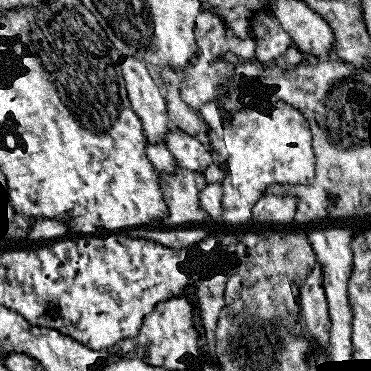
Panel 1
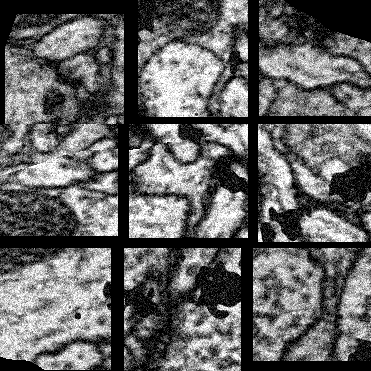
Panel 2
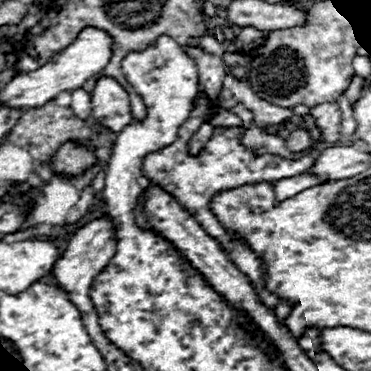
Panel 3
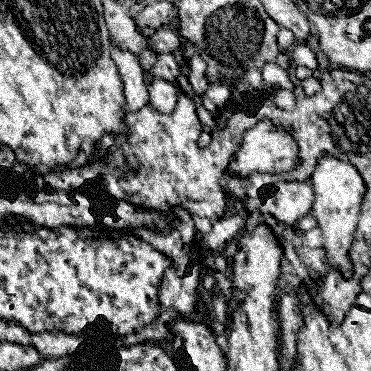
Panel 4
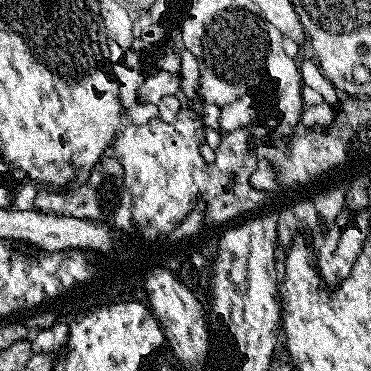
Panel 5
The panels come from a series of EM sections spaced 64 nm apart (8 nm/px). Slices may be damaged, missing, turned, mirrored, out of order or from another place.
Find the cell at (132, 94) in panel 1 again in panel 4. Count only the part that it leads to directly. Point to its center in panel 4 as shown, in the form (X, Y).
(123, 29)

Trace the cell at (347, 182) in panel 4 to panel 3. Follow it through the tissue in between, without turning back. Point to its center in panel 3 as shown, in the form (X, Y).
(90, 52)

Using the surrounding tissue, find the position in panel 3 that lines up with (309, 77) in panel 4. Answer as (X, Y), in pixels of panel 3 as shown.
(198, 9)

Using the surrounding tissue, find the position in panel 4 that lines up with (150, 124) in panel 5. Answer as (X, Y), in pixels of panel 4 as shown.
(146, 112)

